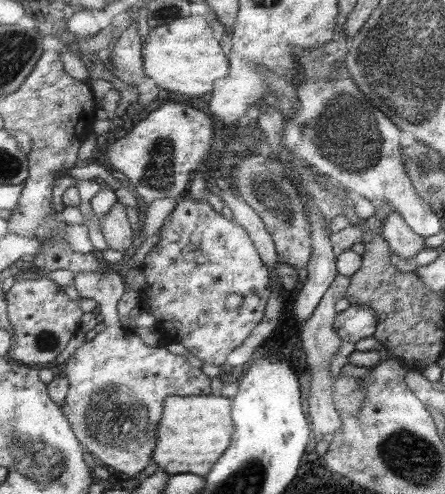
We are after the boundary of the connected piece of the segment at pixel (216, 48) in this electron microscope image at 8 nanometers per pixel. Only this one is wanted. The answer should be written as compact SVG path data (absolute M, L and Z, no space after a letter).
M191 15L177 18L170 24L157 26L149 30L144 46L145 72L148 78L164 89L181 96L203 96L213 92L216 82L229 76L228 55L219 44L220 36L212 26L208 16Z

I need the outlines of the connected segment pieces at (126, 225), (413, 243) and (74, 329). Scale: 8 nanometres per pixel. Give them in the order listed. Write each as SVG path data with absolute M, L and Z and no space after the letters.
M119 202L113 205L113 208L103 216L103 222L100 225L107 236L109 248L113 250L128 250L135 244L135 230L131 224L131 218L127 214L127 208Z
M399 212L389 214L383 224L382 234L393 253L403 258L415 258L421 250L427 249L427 239L409 226L405 217Z
M21 278L7 291L7 315L13 327L13 348L8 353L15 362L29 366L48 366L81 329L85 312L53 278Z

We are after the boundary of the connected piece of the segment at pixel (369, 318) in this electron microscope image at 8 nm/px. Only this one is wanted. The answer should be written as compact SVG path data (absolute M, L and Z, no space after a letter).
M350 305L348 309L336 315L334 327L343 340L355 344L361 339L374 336L378 324L379 317L375 309L369 306Z

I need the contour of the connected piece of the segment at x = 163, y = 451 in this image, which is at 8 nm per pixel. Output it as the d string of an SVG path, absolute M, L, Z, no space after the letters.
M220 395L169 397L164 401L163 418L157 436L154 462L171 476L196 474L206 477L234 441L236 424L231 420L232 400Z

